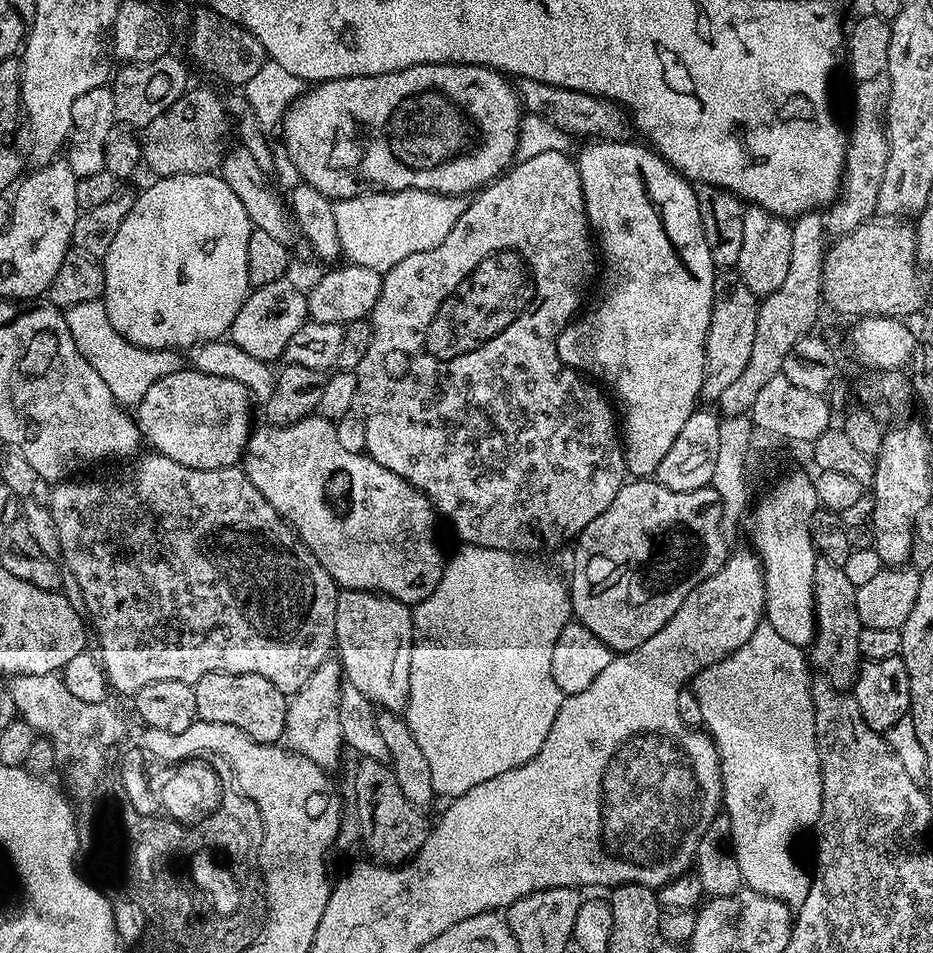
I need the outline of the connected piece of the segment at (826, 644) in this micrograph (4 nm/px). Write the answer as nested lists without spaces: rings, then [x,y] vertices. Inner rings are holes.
[[[817,559],[814,566],[814,602],[816,603],[816,637],[810,645],[810,664],[821,677],[841,690],[848,690],[856,683],[861,658],[858,634],[862,627],[858,618],[856,601],[857,585],[852,584],[845,569],[829,560]]]

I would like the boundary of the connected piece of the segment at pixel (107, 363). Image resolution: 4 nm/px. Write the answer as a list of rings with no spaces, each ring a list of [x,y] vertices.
[[[103,299],[94,302],[78,302],[78,306],[63,309],[63,313],[66,326],[78,346],[78,354],[82,354],[82,358],[86,358],[86,362],[90,362],[90,366],[94,366],[98,374],[102,374],[102,382],[110,386],[110,394],[114,394],[114,398],[122,406],[139,404],[146,390],[154,386],[154,382],[166,378],[166,374],[179,372],[185,367],[185,357],[183,360],[180,357],[183,355],[179,351],[139,348],[126,338],[122,338],[122,334],[118,334],[118,330],[110,326],[110,314],[106,314]]]

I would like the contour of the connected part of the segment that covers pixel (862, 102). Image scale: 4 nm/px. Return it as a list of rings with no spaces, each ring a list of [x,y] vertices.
[[[887,72],[878,74],[878,78],[866,78],[855,85],[852,92],[852,121],[846,124],[846,162],[844,163],[844,180],[840,183],[840,194],[827,209],[824,226],[829,237],[845,236],[862,226],[867,220],[877,215],[878,190],[882,186],[882,174],[886,171],[888,157],[888,139],[884,133],[884,118],[888,115],[890,102],[890,78]]]

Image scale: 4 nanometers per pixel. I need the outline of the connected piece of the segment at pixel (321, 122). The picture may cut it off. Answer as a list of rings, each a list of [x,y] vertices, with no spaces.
[[[419,64],[390,74],[338,78],[317,83],[309,87],[288,107],[282,121],[282,129],[284,128],[284,148],[288,151],[293,166],[300,171],[299,179],[314,186],[314,190],[335,202],[370,192],[404,192],[407,188],[425,188],[428,192],[441,192],[447,196],[475,193],[491,184],[497,176],[507,172],[516,160],[521,121],[520,93],[516,91],[513,81],[505,73],[481,64]]]

